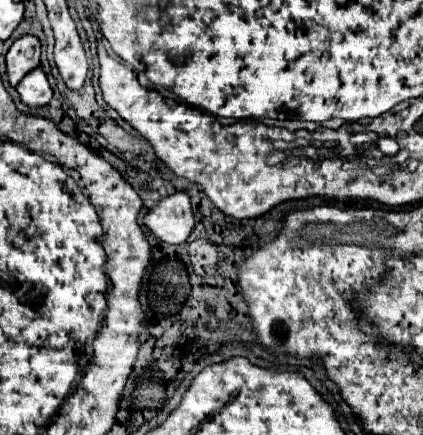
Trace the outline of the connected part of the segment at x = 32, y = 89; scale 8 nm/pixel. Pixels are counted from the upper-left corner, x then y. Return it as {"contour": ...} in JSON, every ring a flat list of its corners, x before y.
{"contour":[[37,66,35,70,31,70,17,86,17,92,21,96,21,100,31,106,31,108,37,108,37,106,45,106,49,104,51,96,53,96,53,90,47,82,47,74,43,72,41,66]]}

